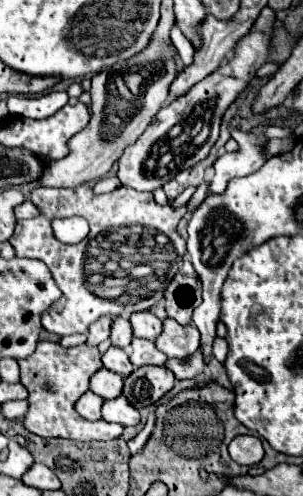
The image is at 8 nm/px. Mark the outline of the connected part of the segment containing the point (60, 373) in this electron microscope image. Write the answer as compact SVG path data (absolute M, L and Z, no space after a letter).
M40 341L30 357L18 359L18 365L20 365L20 383L30 391L28 395L30 409L22 419L28 431L40 437L66 437L74 441L96 441L96 439L108 441L118 439L124 433L122 425L114 425L104 420L88 421L78 417L78 413L74 411L76 391L86 391L92 373L96 373L102 367L100 353L96 347L78 345L64 349L54 341Z

